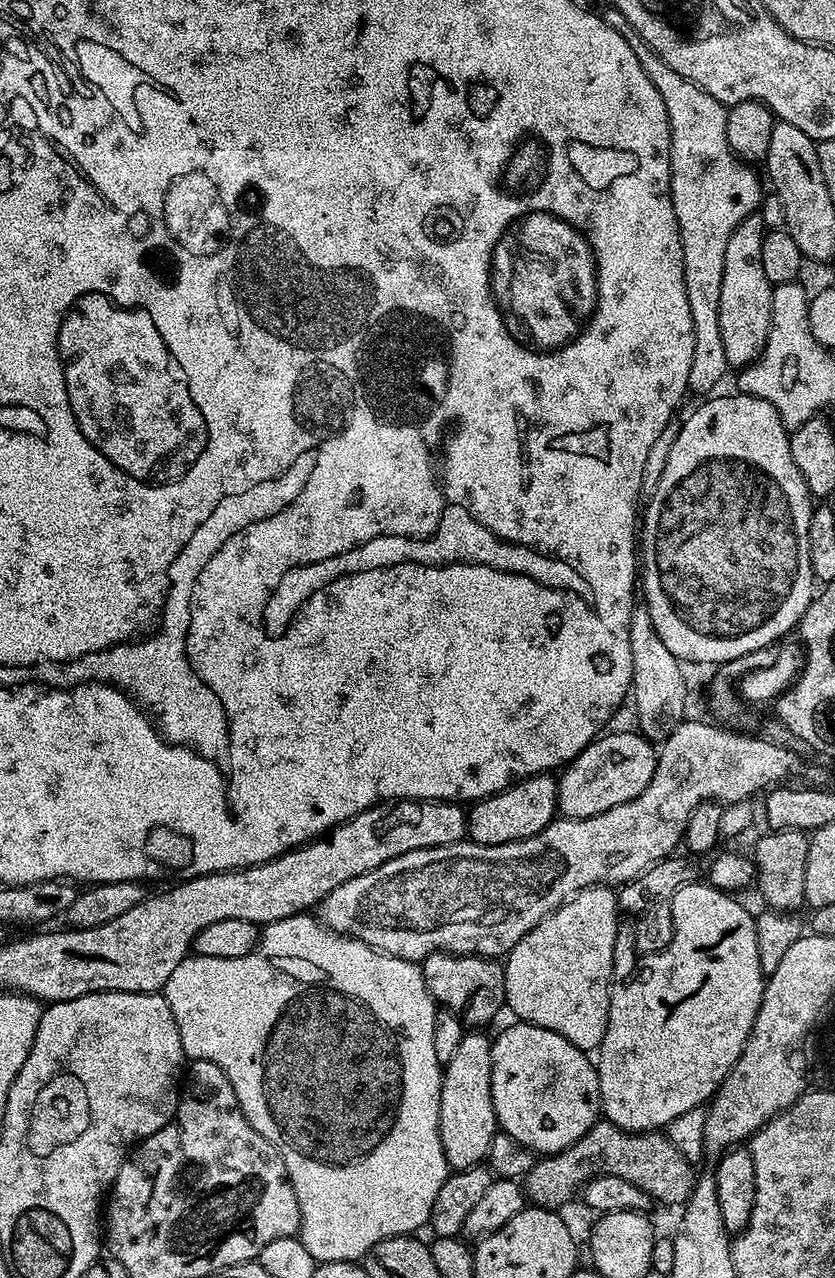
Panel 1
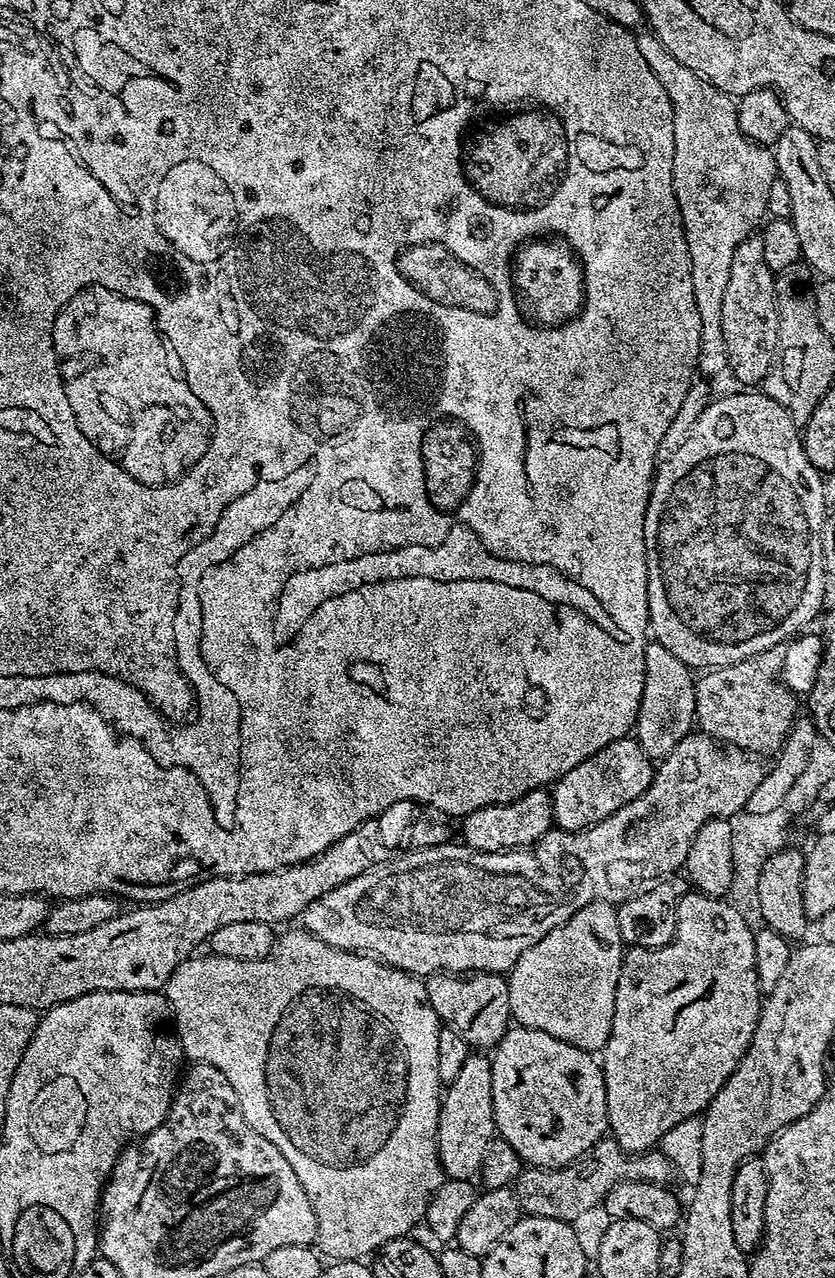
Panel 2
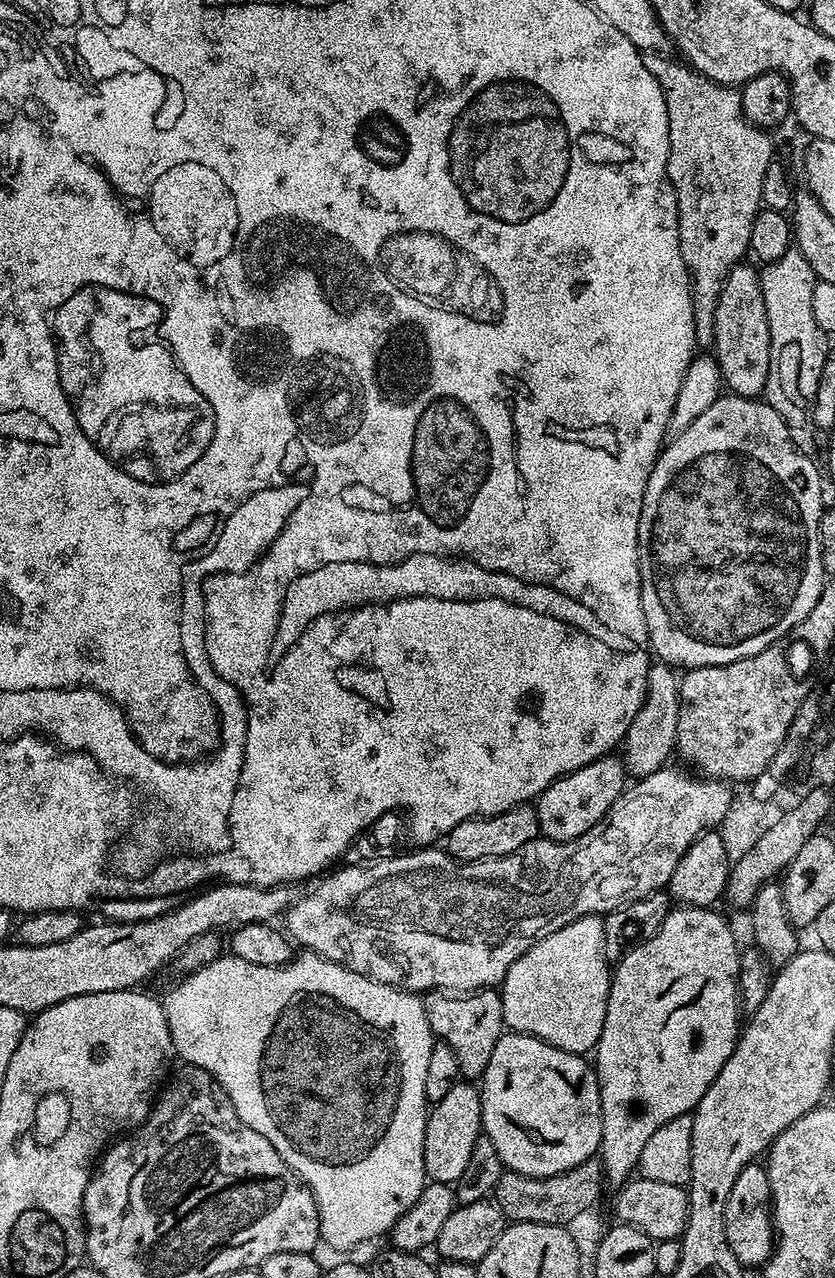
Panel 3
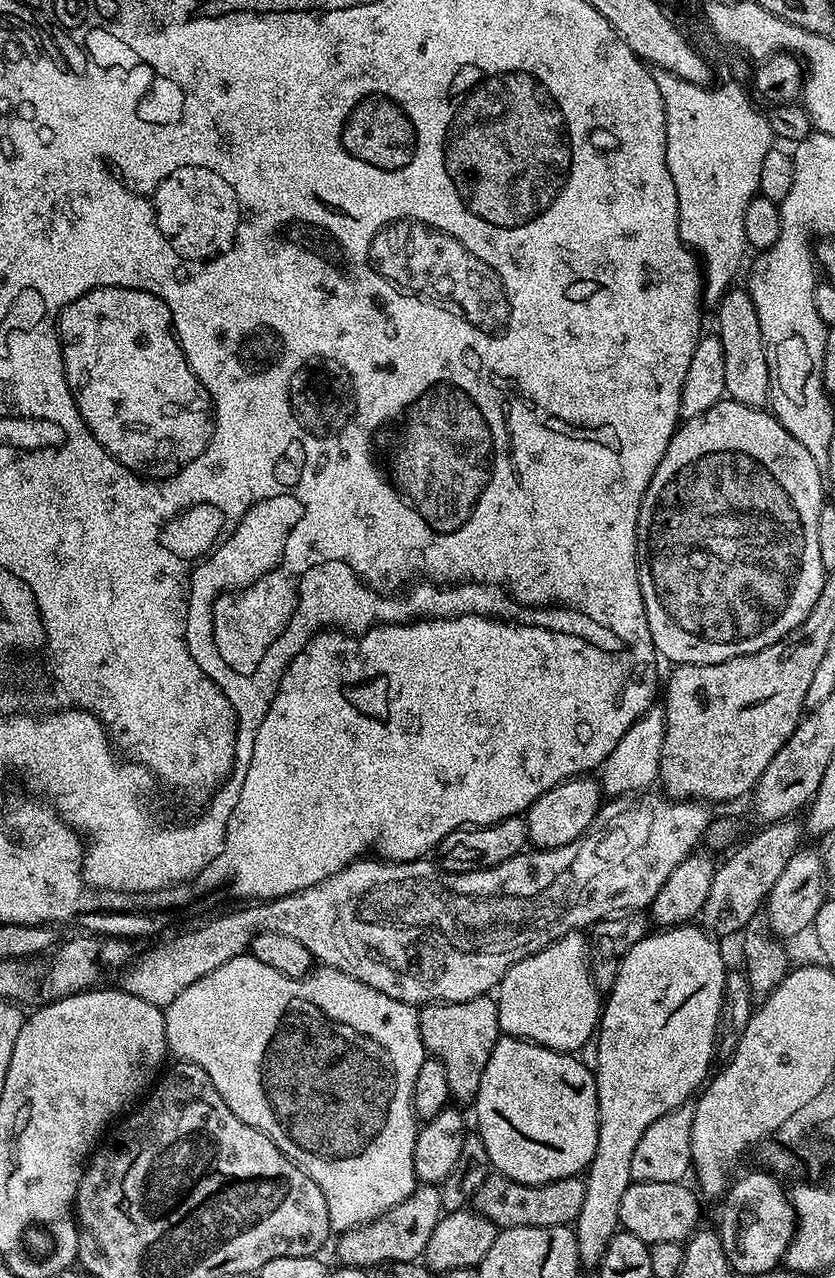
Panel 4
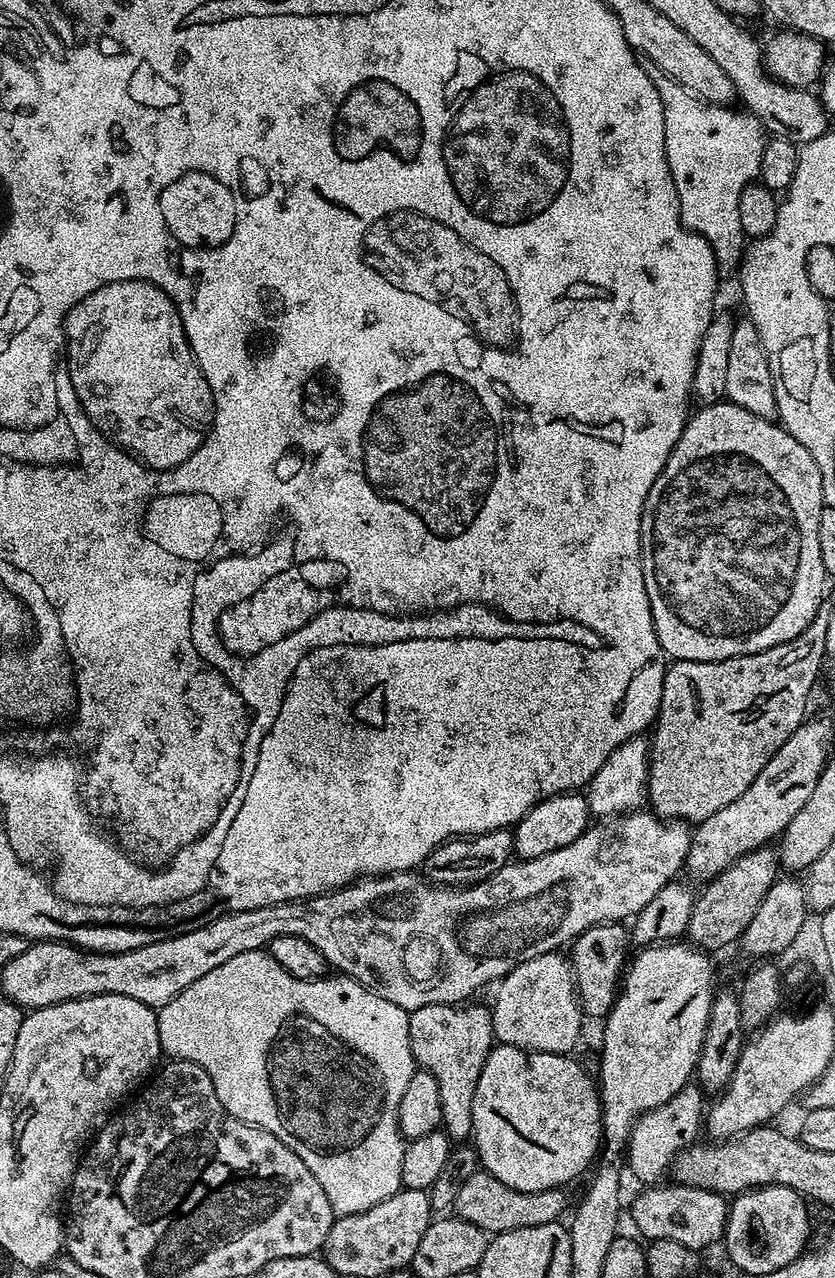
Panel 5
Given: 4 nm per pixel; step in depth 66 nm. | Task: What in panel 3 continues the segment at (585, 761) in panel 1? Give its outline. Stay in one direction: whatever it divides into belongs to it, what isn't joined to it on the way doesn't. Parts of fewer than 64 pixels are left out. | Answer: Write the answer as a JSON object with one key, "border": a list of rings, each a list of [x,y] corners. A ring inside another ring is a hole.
{"border":[[[609,754],[590,762],[584,768],[559,776],[540,797],[534,807],[538,814],[540,836],[545,840],[570,842],[586,830],[593,828],[614,806],[621,792],[625,791],[626,769],[619,755]]]}

